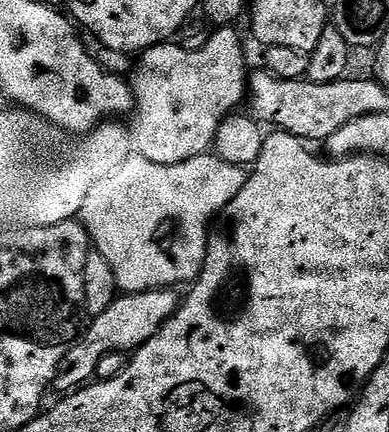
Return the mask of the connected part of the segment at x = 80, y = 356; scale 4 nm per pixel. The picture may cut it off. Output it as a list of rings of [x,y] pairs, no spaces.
[[[154,288],[144,292],[123,292],[116,296],[109,310],[90,317],[91,325],[88,328],[86,325],[80,331],[78,340],[72,344],[65,358],[61,358],[59,368],[55,372],[54,391],[70,394],[84,387],[95,376],[97,362],[101,362],[105,354],[131,354],[145,342],[149,342],[149,338],[153,338],[153,334],[157,334],[157,330],[161,330],[161,326],[178,310],[181,296],[177,293],[175,288]]]

